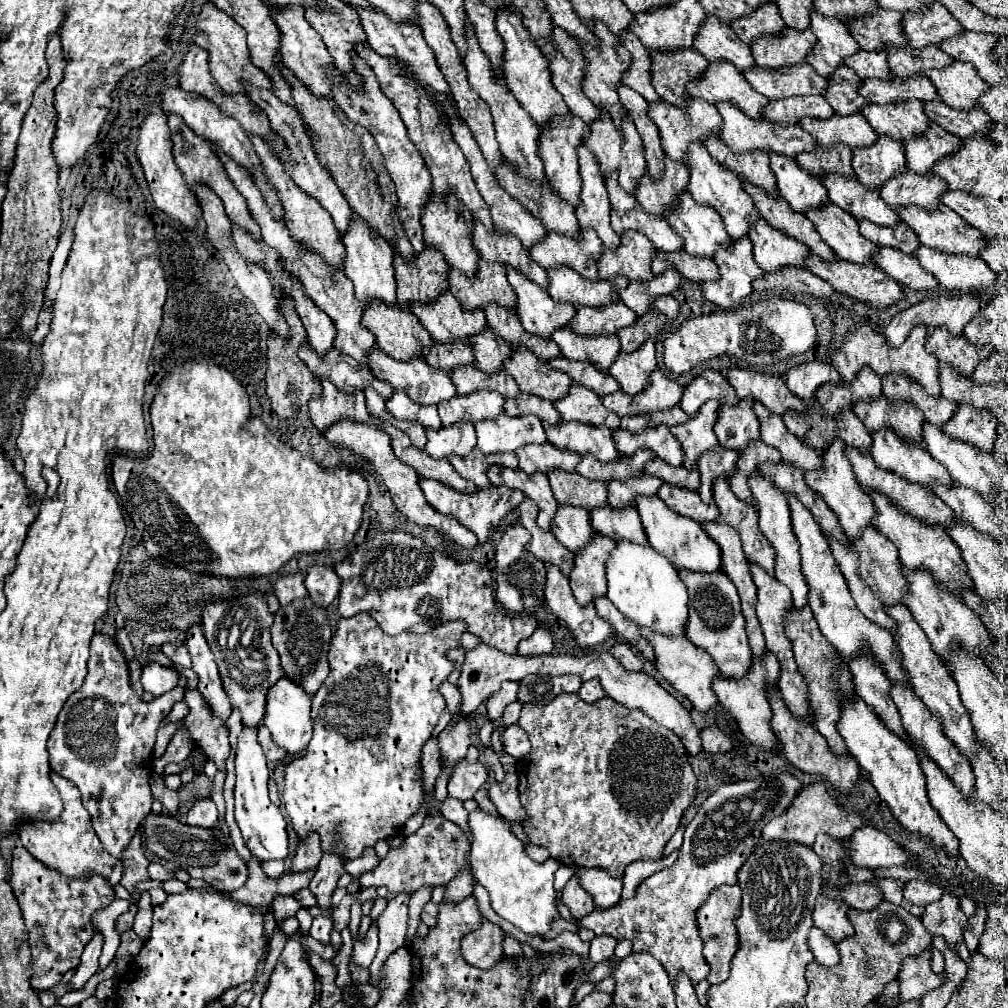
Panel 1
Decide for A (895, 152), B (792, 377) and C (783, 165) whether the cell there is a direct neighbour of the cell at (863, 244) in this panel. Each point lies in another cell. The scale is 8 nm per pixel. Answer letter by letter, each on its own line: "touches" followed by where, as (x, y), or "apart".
A: apart
B: apart
C: touches (816, 208)

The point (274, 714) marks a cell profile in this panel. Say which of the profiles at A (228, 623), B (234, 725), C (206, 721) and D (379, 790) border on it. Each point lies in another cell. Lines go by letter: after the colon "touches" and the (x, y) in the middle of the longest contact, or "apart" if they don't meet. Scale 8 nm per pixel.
A: touches (266, 696)
B: apart
C: apart
D: touches (311, 725)

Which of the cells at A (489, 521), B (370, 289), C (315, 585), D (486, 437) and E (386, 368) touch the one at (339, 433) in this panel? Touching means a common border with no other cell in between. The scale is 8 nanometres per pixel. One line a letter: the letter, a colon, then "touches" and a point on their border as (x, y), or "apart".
A: touches (446, 513)
B: apart
C: apart
D: apart
E: apart

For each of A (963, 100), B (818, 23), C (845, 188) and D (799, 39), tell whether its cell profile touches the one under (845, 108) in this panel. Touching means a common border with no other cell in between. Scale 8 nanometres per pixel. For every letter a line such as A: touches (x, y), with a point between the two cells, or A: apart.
A: apart
B: touches (834, 71)
C: apart
D: apart

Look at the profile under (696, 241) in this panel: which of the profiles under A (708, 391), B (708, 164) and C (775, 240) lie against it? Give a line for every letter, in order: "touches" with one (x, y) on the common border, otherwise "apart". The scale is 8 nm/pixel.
A: apart
B: touches (715, 210)
C: apart

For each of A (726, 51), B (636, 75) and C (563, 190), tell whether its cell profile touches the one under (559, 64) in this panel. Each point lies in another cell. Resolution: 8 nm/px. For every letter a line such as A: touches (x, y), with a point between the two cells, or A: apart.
A: apart
B: apart
C: touches (579, 117)

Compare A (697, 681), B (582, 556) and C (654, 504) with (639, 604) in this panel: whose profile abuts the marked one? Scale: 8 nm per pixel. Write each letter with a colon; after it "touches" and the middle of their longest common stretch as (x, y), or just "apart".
A: touches (664, 634)
B: touches (605, 570)
C: touches (664, 557)

